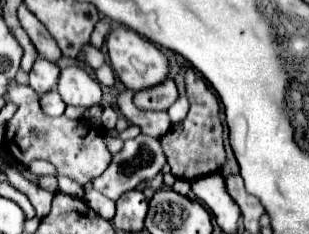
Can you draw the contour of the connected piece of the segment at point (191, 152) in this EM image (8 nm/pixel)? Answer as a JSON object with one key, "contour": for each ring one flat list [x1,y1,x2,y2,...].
{"contour":[[191,67,185,71,185,89,187,89,187,97,191,103,189,115,179,125,173,125,167,131,167,135,161,137,161,143,167,155,171,173,179,179,193,181,193,179,199,179,203,175,209,175,221,169,221,165,225,163,225,147,223,147,223,137,221,137,223,127,219,121,219,101,213,89]]}

